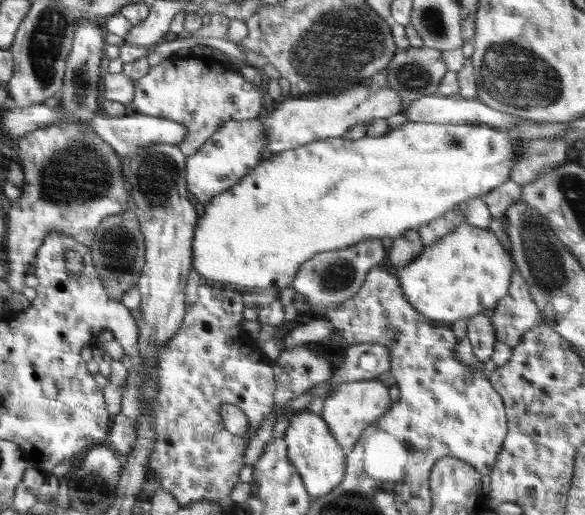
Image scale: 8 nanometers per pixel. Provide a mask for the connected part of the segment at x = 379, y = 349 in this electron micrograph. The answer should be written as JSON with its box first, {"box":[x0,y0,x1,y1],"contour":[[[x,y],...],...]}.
{"box":[327,343,391,387],"contour":[[[359,343],[345,351],[342,365],[327,381],[333,387],[340,384],[372,380],[391,368],[390,350],[381,343]]]}

